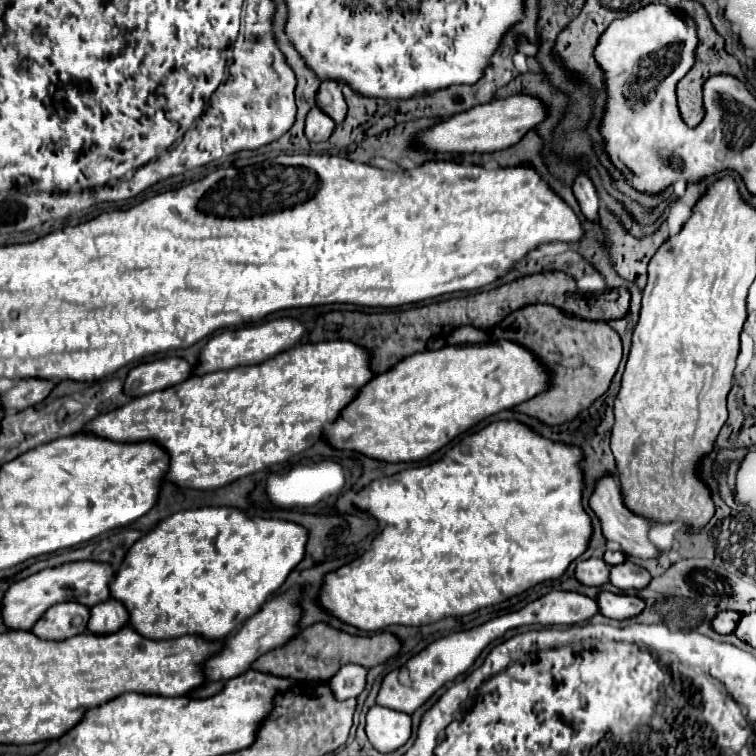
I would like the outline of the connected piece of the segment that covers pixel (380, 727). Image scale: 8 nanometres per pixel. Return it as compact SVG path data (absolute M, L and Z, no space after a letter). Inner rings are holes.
M384 706L370 708L366 716L366 734L370 744L382 752L394 752L404 746L412 736L412 720L404 712L396 712Z

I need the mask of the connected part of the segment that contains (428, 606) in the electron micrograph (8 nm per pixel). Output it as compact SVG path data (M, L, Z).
M500 420L500 422L492 422L486 428L482 428L476 434L470 434L466 438L462 438L456 446L452 446L442 460L434 462L434 464L426 464L426 466L416 466L410 470L402 470L394 476L386 476L386 478L378 478L374 480L370 486L366 486L364 490L358 492L354 504L362 510L368 510L382 528L382 536L378 536L370 550L356 558L354 562L338 568L336 572L326 574L324 578L324 588L320 594L320 604L334 614L336 618L340 618L346 624L352 624L360 630L382 630L386 626L392 624L404 624L404 626L424 626L424 624L432 624L438 622L442 618L448 616L466 616L470 612L476 612L480 608L492 606L492 604L500 604L516 594L522 594L524 590L536 586L538 582L544 580L554 580L560 578L566 568L586 552L586 548L590 546L590 538L592 538L592 518L586 514L586 510L582 508L582 496L584 496L584 470L582 470L582 460L584 460L584 450L580 446L574 444L564 444L564 442L554 442L546 436L542 436L540 432L536 432L534 428L518 422L518 420Z

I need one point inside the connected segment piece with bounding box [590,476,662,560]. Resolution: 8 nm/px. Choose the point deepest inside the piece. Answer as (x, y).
(630, 531)

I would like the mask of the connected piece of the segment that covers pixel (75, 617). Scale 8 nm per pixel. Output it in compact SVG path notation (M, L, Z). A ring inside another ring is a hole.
M60 602L50 606L44 616L34 624L34 634L46 640L64 640L86 632L90 608L76 602Z

